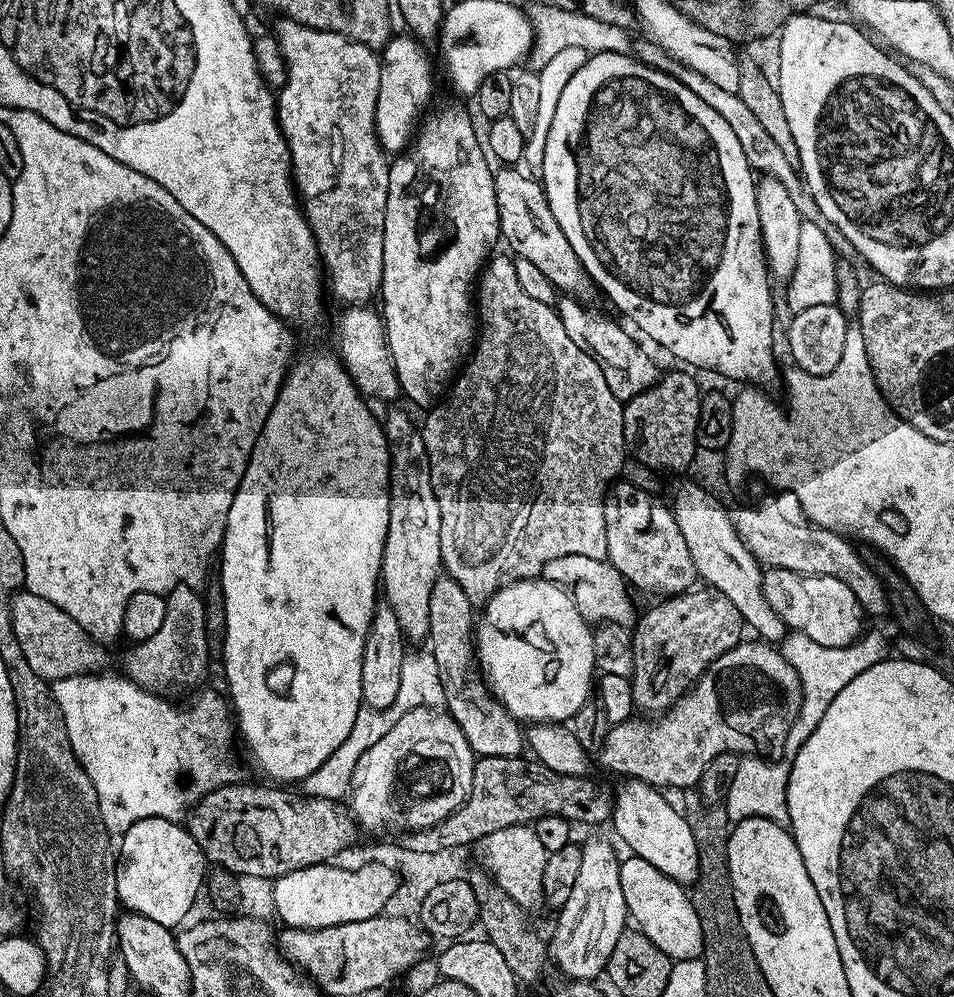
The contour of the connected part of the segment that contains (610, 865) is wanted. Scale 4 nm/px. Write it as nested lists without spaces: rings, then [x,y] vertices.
[[[583,841],[578,879],[574,882],[574,890],[570,890],[570,898],[566,898],[557,916],[560,917],[556,920],[556,929],[548,944],[551,963],[556,963],[565,972],[565,977],[595,981],[596,975],[607,969],[614,942],[618,942],[618,934],[624,932],[629,919],[628,907],[622,898],[620,860],[610,841]]]

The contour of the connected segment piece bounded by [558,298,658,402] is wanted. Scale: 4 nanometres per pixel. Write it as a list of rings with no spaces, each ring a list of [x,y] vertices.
[[[576,298],[559,301],[560,321],[562,326],[566,326],[566,334],[570,334],[574,346],[578,346],[583,352],[589,352],[595,358],[602,370],[602,378],[606,378],[606,386],[610,386],[610,394],[614,394],[614,398],[622,402],[633,400],[638,393],[646,391],[650,385],[656,383],[658,371],[656,372],[655,362],[640,349],[641,341],[623,323],[615,324],[580,304],[583,303]]]

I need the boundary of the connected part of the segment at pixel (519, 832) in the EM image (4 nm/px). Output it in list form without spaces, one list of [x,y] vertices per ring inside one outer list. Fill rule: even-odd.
[[[527,824],[518,826],[506,826],[506,830],[494,830],[492,836],[479,841],[478,849],[484,855],[486,870],[518,906],[525,910],[533,910],[539,904],[545,903],[544,887],[542,886],[542,874],[546,870],[548,861],[548,851],[546,846],[542,846],[542,841],[538,839],[535,827]]]

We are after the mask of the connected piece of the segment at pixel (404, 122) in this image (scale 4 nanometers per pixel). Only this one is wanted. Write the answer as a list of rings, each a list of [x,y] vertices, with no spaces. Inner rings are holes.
[[[393,35],[382,49],[376,133],[388,154],[400,154],[409,147],[421,119],[420,111],[427,106],[428,99],[432,96],[432,64],[424,53],[425,45],[411,35],[403,35]]]

